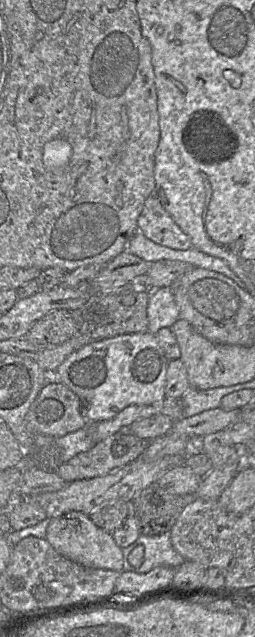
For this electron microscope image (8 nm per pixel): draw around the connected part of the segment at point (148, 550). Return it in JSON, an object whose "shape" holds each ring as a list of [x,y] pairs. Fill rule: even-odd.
{"shape":[[[166,532],[157,536],[140,535],[138,539],[128,547],[122,548],[123,571],[135,572],[138,574],[147,573],[159,566],[169,566],[176,568],[186,560],[173,547],[171,542],[171,532]],[[136,546],[144,548],[144,562],[140,567],[134,567],[129,563],[129,554]]]}

